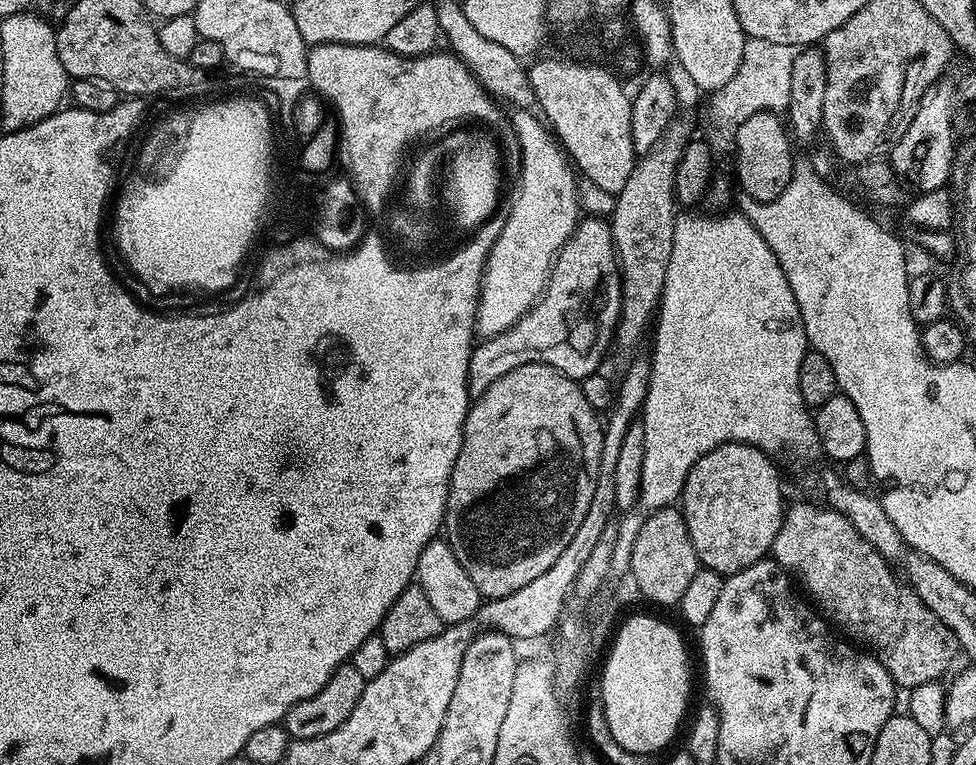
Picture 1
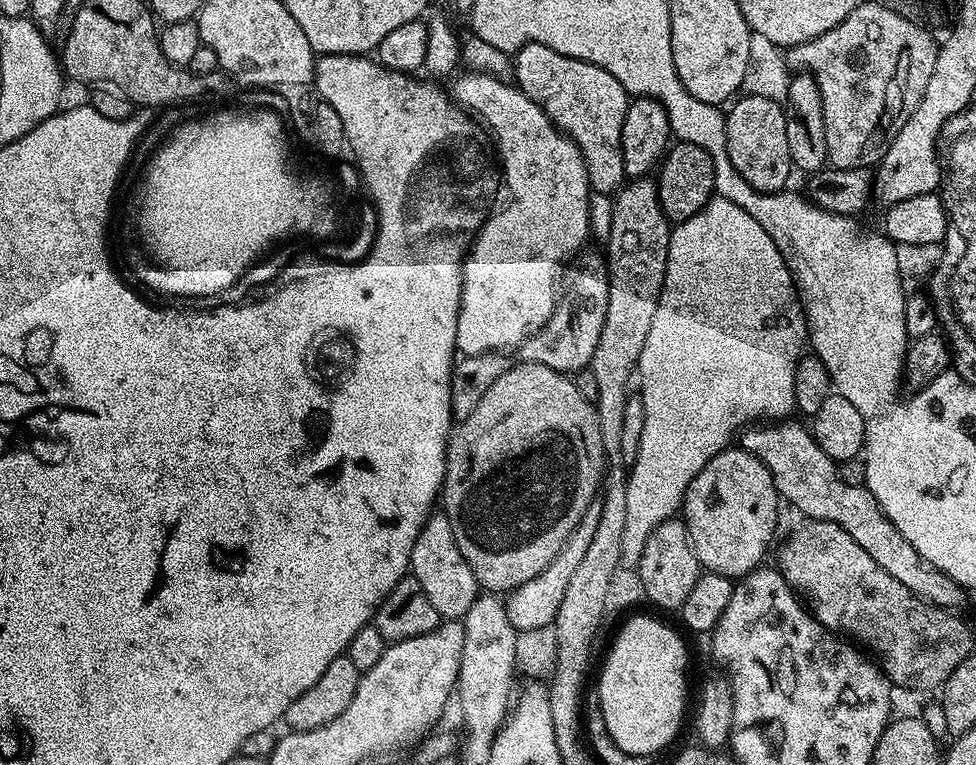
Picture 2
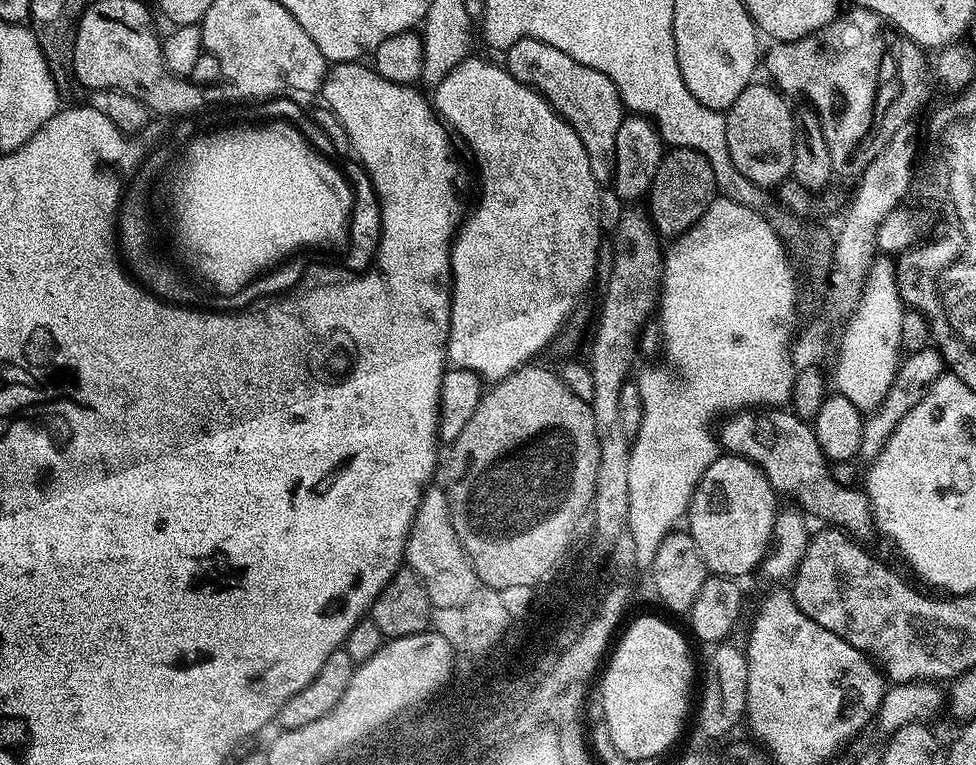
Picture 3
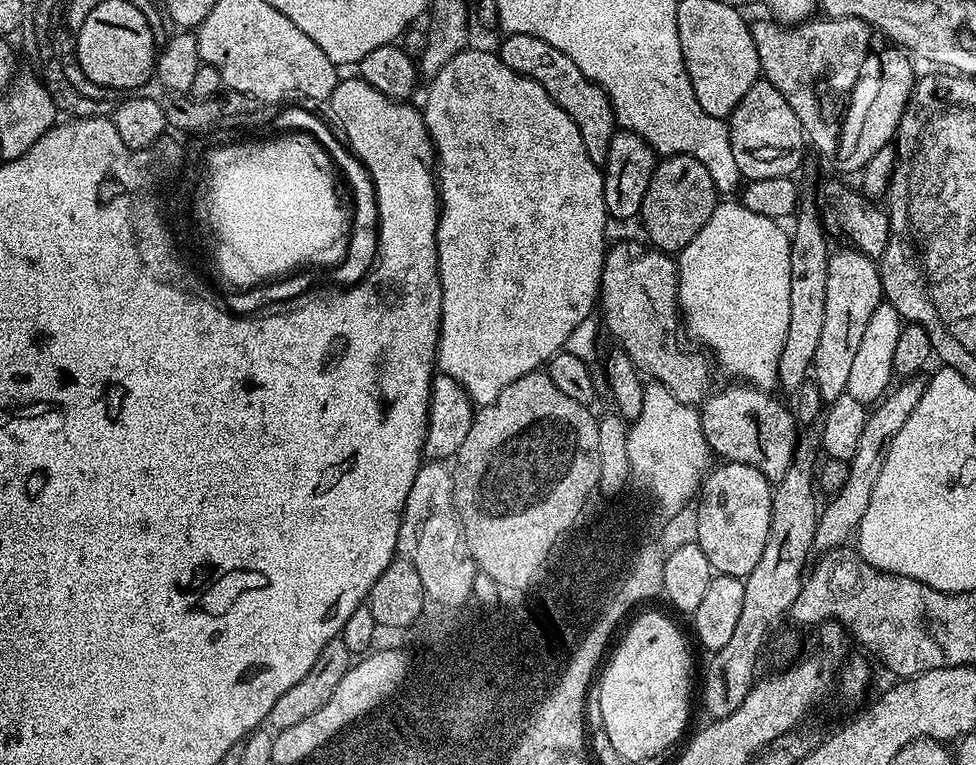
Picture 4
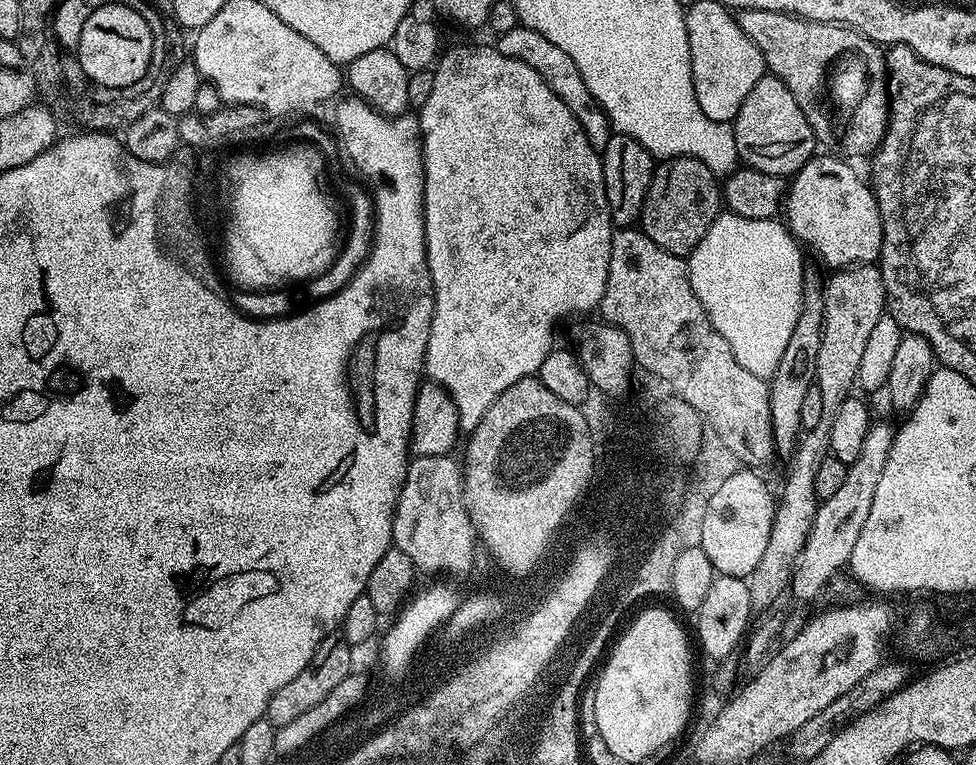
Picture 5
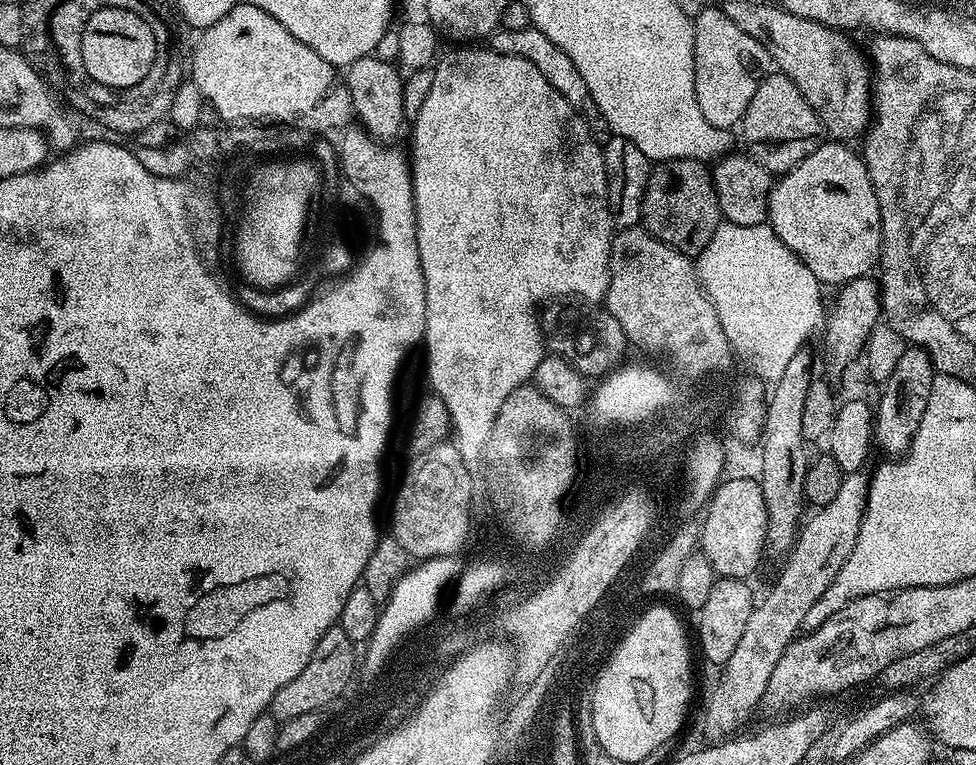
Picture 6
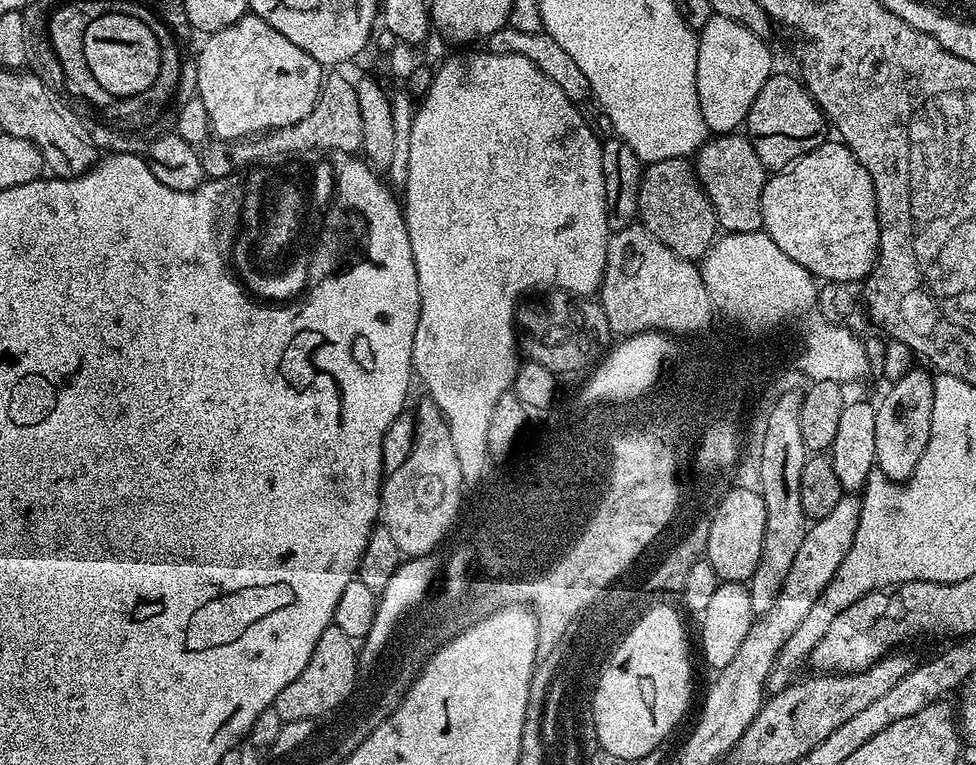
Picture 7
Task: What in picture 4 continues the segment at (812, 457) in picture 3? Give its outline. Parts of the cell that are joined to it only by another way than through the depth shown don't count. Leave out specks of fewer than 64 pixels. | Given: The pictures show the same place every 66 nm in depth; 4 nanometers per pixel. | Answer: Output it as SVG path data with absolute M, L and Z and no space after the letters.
M732 382L729 388L720 388L713 396L706 397L704 408L699 409L702 434L713 457L729 464L754 466L754 470L761 472L769 482L781 480L786 474L786 470L792 465L792 453L796 450L798 439L796 419L792 417L791 411L785 405L783 408L772 395L771 391L754 388L751 384Z

